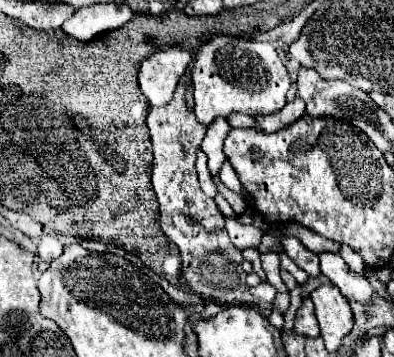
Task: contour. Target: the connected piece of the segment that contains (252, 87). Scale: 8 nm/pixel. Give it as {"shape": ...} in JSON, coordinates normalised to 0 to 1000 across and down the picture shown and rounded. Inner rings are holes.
{"shape":[[[556,98],[505,137],[485,216],[495,266],[490,317],[520,356],[546,328],[576,328],[586,317],[703,317],[718,305],[723,266],[739,244],[734,199],[688,120],[652,120],[581,98]]]}

